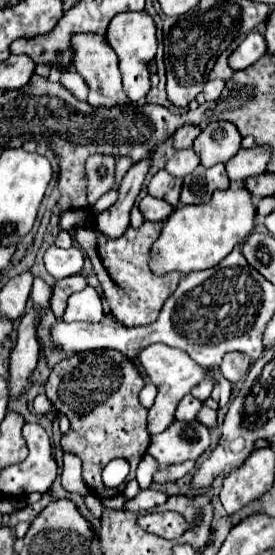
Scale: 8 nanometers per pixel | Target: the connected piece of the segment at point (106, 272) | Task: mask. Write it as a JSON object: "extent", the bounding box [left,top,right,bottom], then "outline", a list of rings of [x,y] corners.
{"extent":[74,221,182,327],"outline":[[[144,221],[140,229],[128,227],[128,231],[120,239],[106,239],[92,225],[82,225],[74,233],[74,239],[88,253],[94,265],[94,273],[102,283],[102,291],[110,305],[110,311],[126,327],[154,323],[160,315],[164,301],[174,293],[182,277],[180,273],[168,273],[164,277],[156,277],[148,267],[150,247],[160,235],[160,231],[162,231],[162,223]]]}

